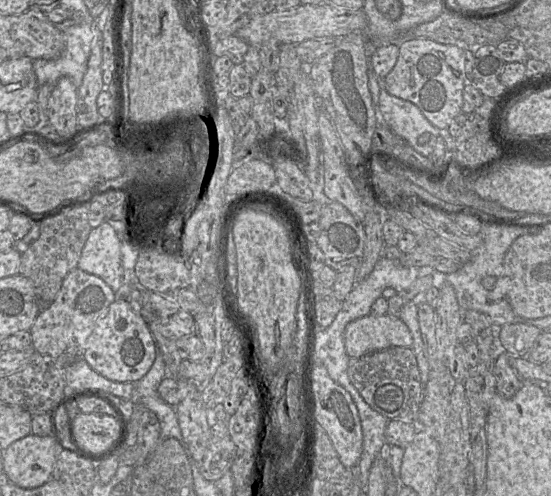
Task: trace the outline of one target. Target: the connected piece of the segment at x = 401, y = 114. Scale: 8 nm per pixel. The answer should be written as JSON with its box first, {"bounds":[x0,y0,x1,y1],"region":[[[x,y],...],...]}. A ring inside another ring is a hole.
{"bounds":[378,77,455,159],"region":[[[378,77],[378,85],[380,87],[379,110],[381,123],[386,124],[396,135],[406,140],[417,153],[424,157],[431,155],[436,137],[441,136],[446,146],[445,159],[454,157],[455,141],[447,129],[440,129],[432,125],[415,104],[391,95],[385,88],[384,78]],[[424,133],[430,133],[432,136],[426,144],[421,145],[418,138]]]}

